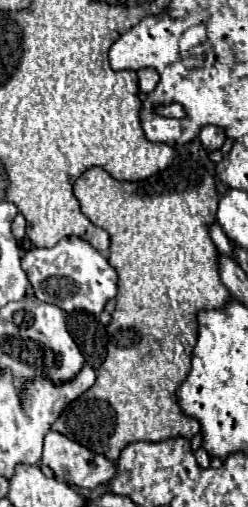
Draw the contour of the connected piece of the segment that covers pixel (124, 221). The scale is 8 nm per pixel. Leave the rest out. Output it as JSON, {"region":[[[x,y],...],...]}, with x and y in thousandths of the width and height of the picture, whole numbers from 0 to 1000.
{"region":[[[790,318],[702,321],[653,341],[548,361],[468,357],[411,329],[363,329],[298,357],[298,385],[323,416],[444,464],[435,519],[476,538],[476,578],[468,613],[427,645],[452,677],[427,684],[427,708],[387,736],[387,755],[258,807],[218,846],[444,909],[468,909],[484,890],[540,870],[766,866],[806,850],[806,838],[734,819],[710,767],[766,732],[766,700],[790,677],[790,621],[806,609],[879,609],[927,594],[927,578],[879,546],[879,523],[863,523],[879,495],[839,464],[879,412],[863,349]]]}

